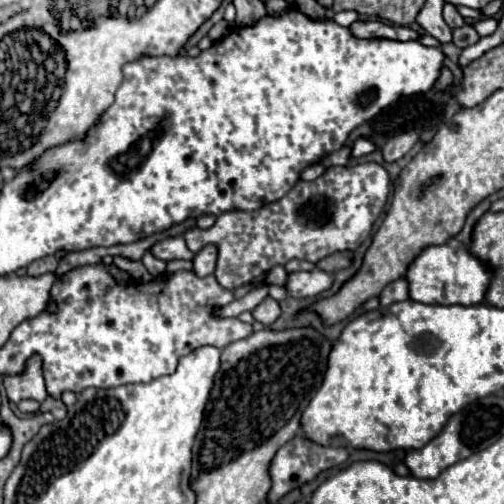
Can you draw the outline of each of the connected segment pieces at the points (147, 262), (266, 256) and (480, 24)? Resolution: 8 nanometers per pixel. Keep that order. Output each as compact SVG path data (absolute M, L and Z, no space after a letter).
M146 251L146 253L144 253L142 263L144 263L144 267L146 267L154 277L160 277L160 275L166 273L166 263L164 263L162 259L156 259L156 257L152 255L152 251Z
M368 161L358 163L356 167L330 167L316 181L298 181L294 189L280 201L264 205L258 211L228 211L218 217L212 229L202 231L194 227L184 233L184 239L192 253L198 253L208 243L214 243L218 247L218 267L214 275L224 289L232 291L244 283L258 281L260 277L264 277L268 269L272 269L274 265L286 265L290 259L306 259L316 263L336 251L358 249L368 239L370 227L382 213L388 193L390 193L390 175L380 163Z
M484 17L484 19L476 21L476 25L474 25L478 35L482 35L482 37L484 35L492 35L496 31L496 27L498 27L498 21L494 17Z

